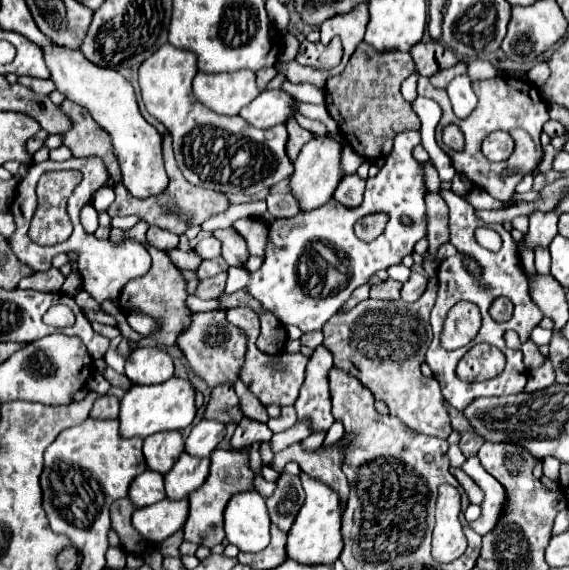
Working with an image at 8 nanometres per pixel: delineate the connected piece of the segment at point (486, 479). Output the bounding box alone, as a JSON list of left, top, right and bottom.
[462,456,504,536]

